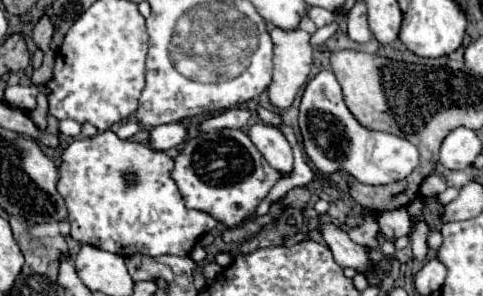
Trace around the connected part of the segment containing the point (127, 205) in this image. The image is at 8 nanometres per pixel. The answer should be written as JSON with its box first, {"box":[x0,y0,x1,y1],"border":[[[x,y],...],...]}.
{"box":[58,131,218,257],"border":[[[104,131],[104,133],[98,133],[94,137],[88,137],[88,139],[78,139],[74,143],[70,143],[64,153],[62,153],[62,165],[60,165],[60,179],[58,179],[58,193],[62,195],[64,203],[66,203],[66,209],[68,209],[68,221],[70,221],[70,237],[78,243],[88,243],[88,245],[94,245],[98,249],[104,249],[104,251],[110,251],[110,253],[116,253],[116,255],[122,255],[122,257],[130,257],[134,253],[142,253],[142,255],[150,255],[150,257],[158,257],[158,255],[180,255],[180,257],[186,257],[190,255],[194,243],[208,231],[212,231],[218,221],[210,215],[206,215],[204,211],[196,211],[196,209],[188,209],[182,201],[182,195],[172,179],[172,167],[174,167],[174,159],[166,153],[166,151],[156,151],[144,143],[134,143],[134,141],[122,141],[114,131]]]}

